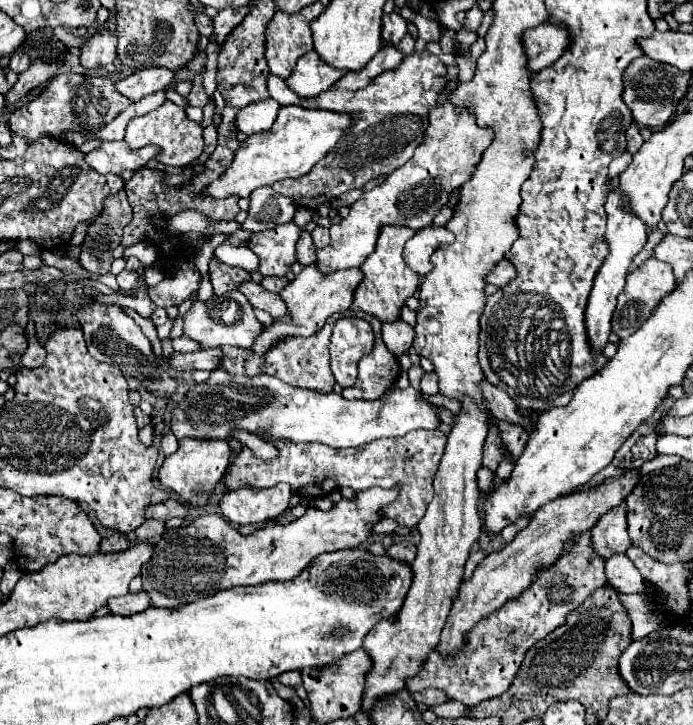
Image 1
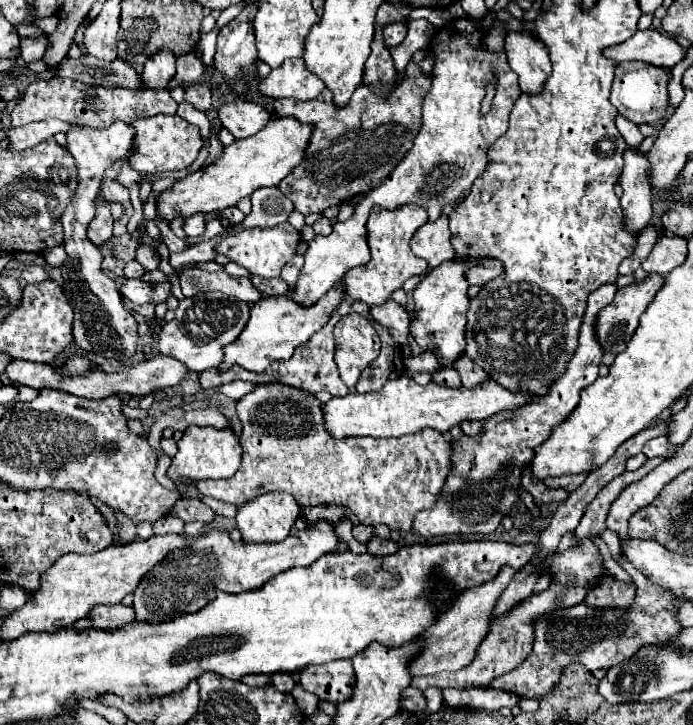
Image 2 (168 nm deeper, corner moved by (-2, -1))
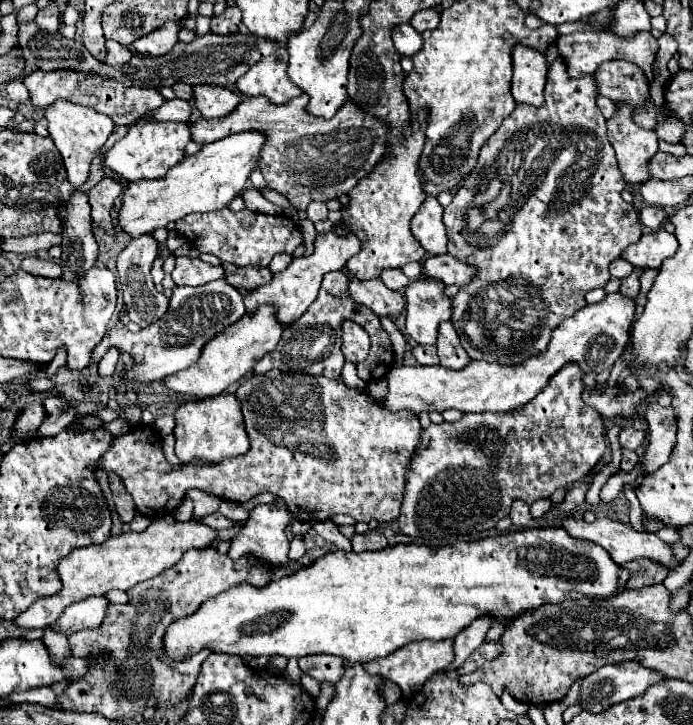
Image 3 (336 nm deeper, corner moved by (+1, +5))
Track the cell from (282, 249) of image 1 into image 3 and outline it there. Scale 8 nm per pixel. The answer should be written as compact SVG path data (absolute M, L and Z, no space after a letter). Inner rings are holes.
M221 209L215 213L191 213L175 223L175 231L179 231L189 243L193 243L201 253L213 253L221 261L233 263L237 267L261 265L267 267L273 255L277 253L293 253L297 245L303 243L303 235L287 215L265 215L255 211L237 211Z

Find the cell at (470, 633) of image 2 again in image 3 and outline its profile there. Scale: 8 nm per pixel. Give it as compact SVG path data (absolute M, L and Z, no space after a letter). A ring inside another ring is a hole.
M413 641L409 645L405 645L405 649L399 649L397 653L391 653L389 657L371 661L369 665L363 665L365 671L369 671L371 675L377 675L381 679L393 681L401 687L403 697L411 697L417 691L421 691L421 685L437 671L445 669L449 663L453 661L453 647L451 641Z

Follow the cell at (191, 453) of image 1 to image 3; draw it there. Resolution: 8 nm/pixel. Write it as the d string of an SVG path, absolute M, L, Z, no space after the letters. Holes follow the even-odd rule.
M221 393L201 401L183 403L175 413L177 425L173 435L177 437L175 453L181 463L189 463L195 457L209 463L217 463L225 457L239 457L249 451L249 437L245 433L245 423L241 415L241 403L231 393Z

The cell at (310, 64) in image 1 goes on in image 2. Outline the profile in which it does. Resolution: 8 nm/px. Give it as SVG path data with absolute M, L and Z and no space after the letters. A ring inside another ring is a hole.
M286 59L278 69L274 69L266 79L258 79L258 89L274 99L292 97L298 101L316 99L320 91L324 91L324 83L308 67L304 67L302 59Z

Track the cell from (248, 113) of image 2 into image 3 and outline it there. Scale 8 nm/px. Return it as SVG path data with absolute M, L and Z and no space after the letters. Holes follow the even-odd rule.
M197 85L193 87L193 101L203 117L213 119L213 117L223 117L231 113L239 105L241 97L225 87Z

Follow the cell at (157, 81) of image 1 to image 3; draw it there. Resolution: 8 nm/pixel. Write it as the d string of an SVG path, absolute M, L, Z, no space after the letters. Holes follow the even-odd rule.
M167 21L165 25L161 25L161 29L155 29L153 33L149 33L147 37L139 37L133 47L139 55L143 57L157 57L157 55L165 55L173 49L173 45L179 41L177 33L181 29L181 23L177 21Z

